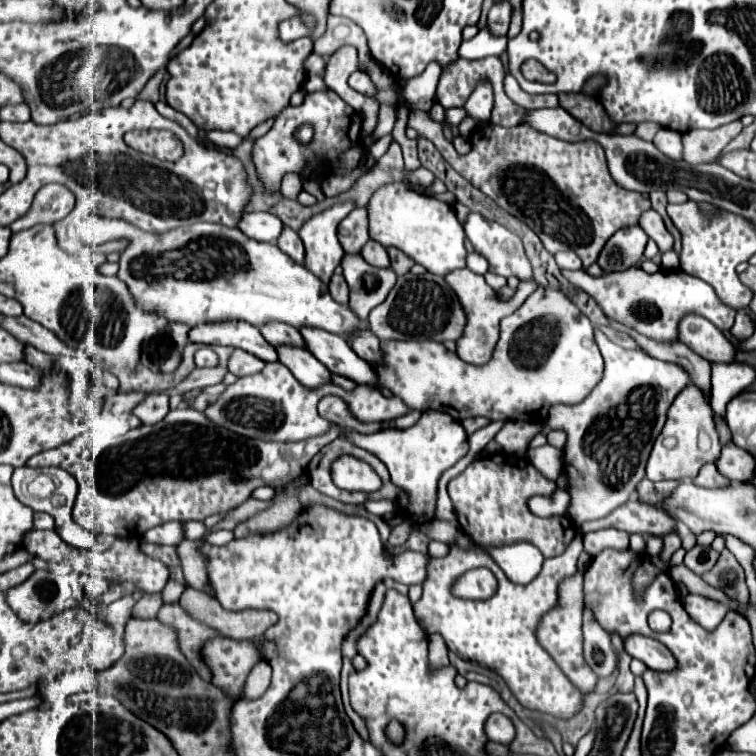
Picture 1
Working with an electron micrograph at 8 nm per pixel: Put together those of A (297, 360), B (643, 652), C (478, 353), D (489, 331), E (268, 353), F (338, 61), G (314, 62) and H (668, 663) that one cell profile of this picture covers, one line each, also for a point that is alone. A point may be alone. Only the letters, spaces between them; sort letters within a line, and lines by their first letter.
A
B H
C D
E
F
G

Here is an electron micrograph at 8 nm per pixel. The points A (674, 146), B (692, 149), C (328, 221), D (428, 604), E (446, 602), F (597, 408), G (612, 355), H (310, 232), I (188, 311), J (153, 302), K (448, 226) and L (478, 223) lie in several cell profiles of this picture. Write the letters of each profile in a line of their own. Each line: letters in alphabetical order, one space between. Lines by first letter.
A
B
C H
D E
F G
I J
K
L

